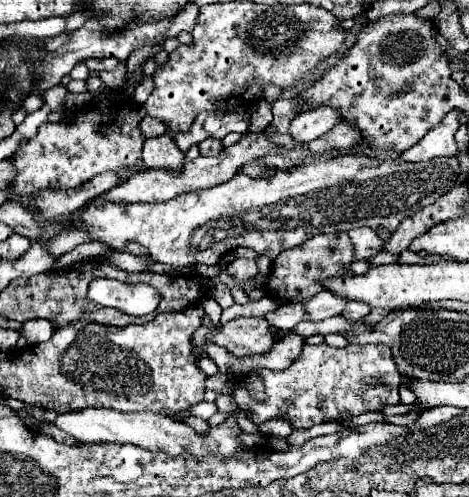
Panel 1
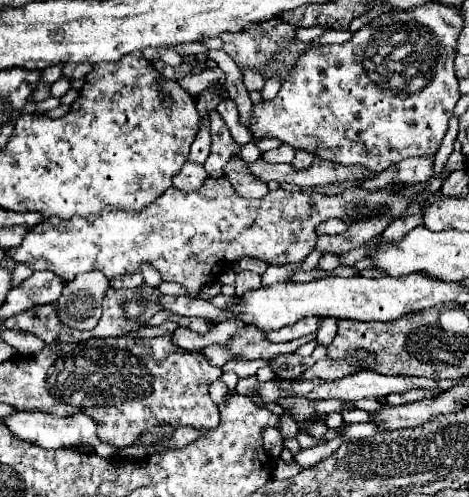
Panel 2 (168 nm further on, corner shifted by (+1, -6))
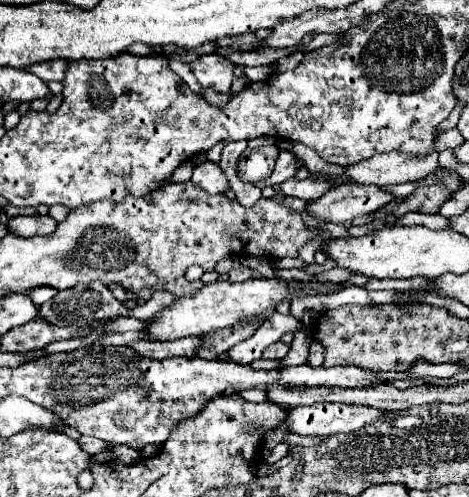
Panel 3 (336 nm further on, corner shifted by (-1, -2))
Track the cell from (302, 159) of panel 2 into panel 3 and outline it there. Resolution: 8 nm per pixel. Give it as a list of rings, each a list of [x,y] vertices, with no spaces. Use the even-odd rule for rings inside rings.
[[[281,150],[279,152],[279,158],[277,158],[277,164],[275,164],[275,170],[273,174],[259,182],[259,188],[265,188],[265,186],[275,186],[275,184],[281,184],[289,178],[293,178],[297,172],[297,156],[293,152],[287,152],[287,150]]]

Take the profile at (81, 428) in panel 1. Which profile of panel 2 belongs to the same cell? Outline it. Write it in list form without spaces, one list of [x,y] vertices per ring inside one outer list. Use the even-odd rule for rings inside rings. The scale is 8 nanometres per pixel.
[[[15,412],[13,416],[5,418],[5,424],[9,426],[9,430],[13,430],[13,434],[17,434],[17,438],[43,448],[81,448],[83,446],[87,452],[94,452],[104,458],[113,458],[116,455],[110,444],[101,442],[97,438],[97,422],[87,414],[53,418],[43,412]]]

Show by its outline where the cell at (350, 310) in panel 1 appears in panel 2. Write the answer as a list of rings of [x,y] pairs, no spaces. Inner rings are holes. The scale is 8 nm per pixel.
[[[321,318],[321,330],[317,330],[317,342],[329,346],[337,334],[337,318]]]

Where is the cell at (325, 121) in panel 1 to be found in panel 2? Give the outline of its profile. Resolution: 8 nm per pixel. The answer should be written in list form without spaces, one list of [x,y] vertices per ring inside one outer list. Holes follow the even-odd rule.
[[[281,144],[279,148],[265,152],[265,158],[269,158],[269,162],[293,162],[295,152],[297,152],[297,150],[295,150],[293,146]]]

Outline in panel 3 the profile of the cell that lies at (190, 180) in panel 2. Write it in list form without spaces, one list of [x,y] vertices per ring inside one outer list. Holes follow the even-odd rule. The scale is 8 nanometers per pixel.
[[[203,162],[195,166],[191,182],[201,186],[209,194],[225,194],[229,190],[229,180],[225,172],[219,168],[219,164],[211,164],[211,162]]]

